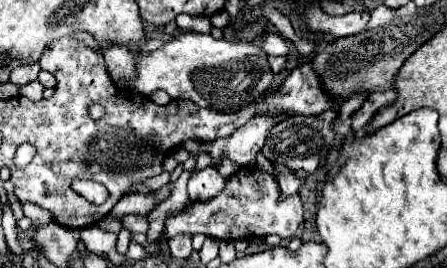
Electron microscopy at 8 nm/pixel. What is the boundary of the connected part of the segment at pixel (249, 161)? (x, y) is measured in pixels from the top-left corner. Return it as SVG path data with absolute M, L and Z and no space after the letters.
M256 117L256 121L248 121L248 125L242 125L232 137L220 139L220 141L210 141L210 143L198 143L198 141L188 141L188 145L182 148L190 153L206 153L212 159L214 169L218 169L218 165L222 163L224 157L228 157L230 161L238 163L238 165L254 165L256 161L256 153L262 149L264 139L268 135L268 131L278 123L280 119L276 117L276 121L268 121L268 117Z

